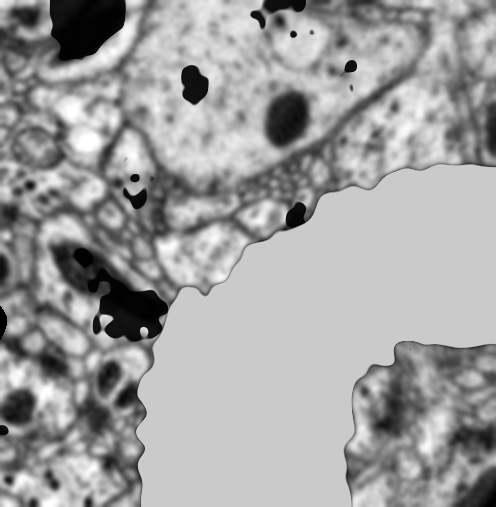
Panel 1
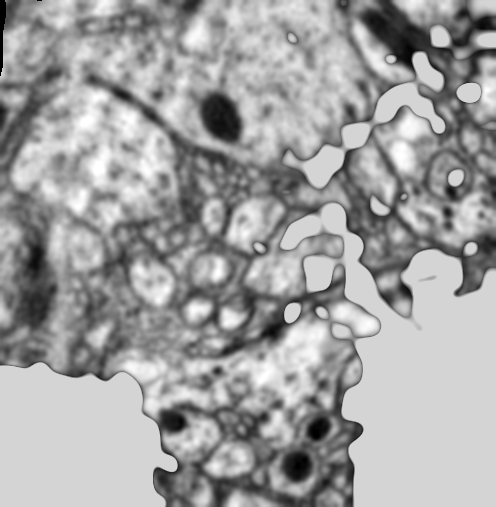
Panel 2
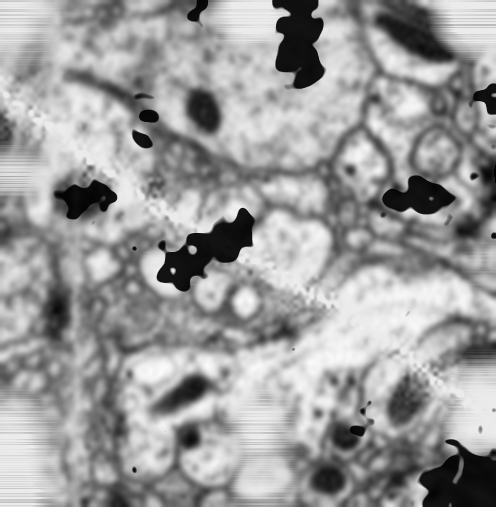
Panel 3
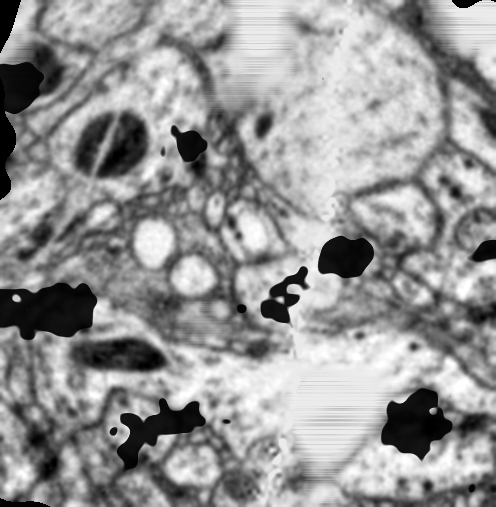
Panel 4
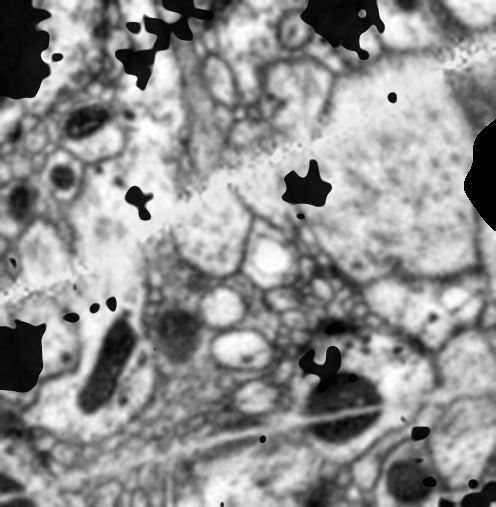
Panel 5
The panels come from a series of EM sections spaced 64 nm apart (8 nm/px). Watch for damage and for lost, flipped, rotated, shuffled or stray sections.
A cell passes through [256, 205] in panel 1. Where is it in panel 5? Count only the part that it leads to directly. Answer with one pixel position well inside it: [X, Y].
[270, 252]

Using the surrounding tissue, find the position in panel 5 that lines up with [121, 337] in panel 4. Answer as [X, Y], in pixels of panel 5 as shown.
[129, 360]

